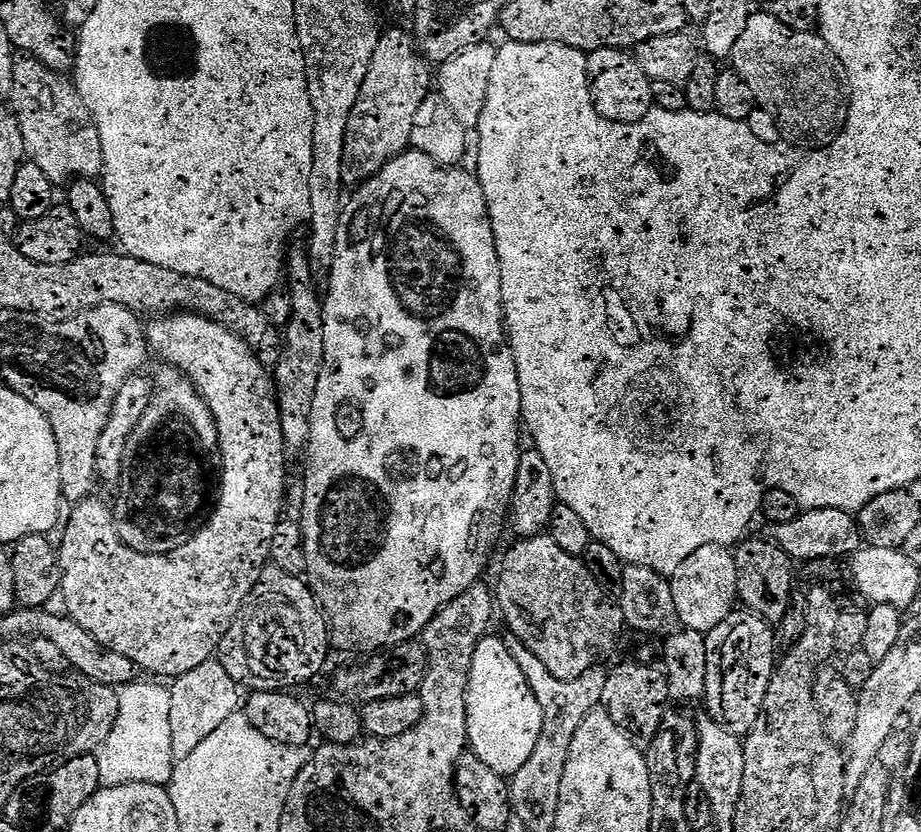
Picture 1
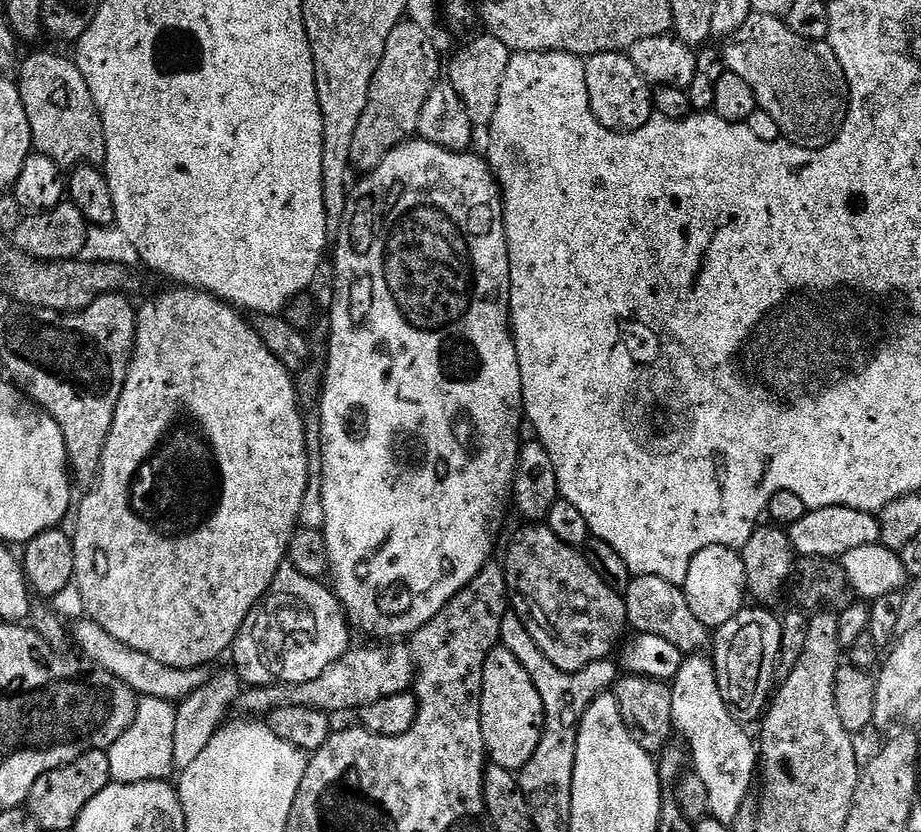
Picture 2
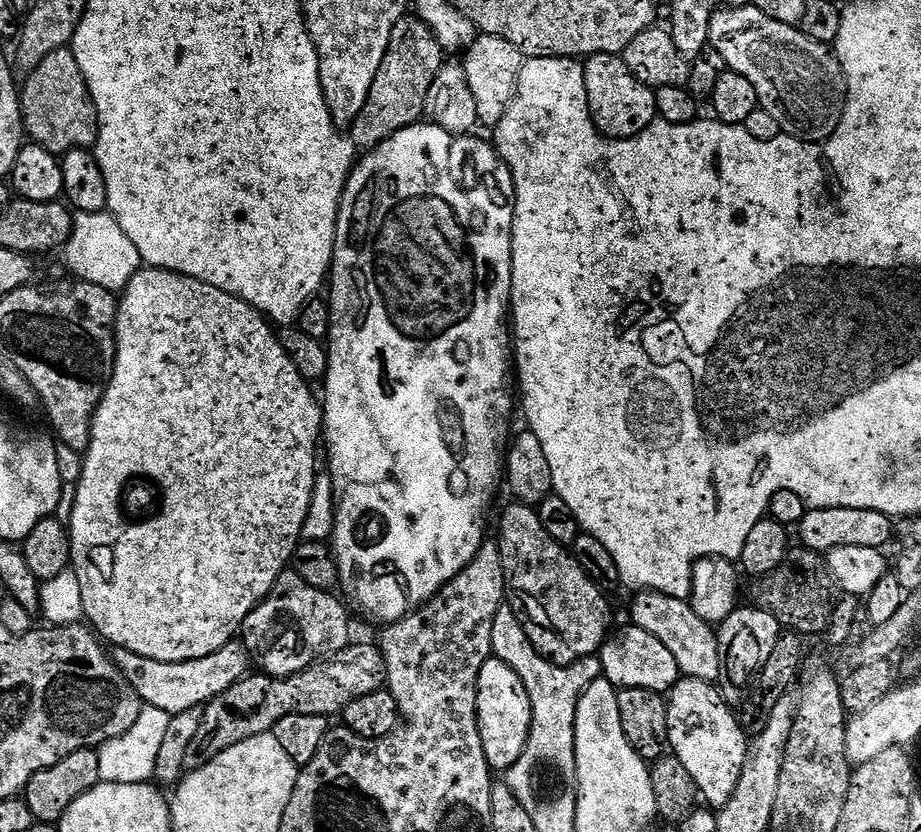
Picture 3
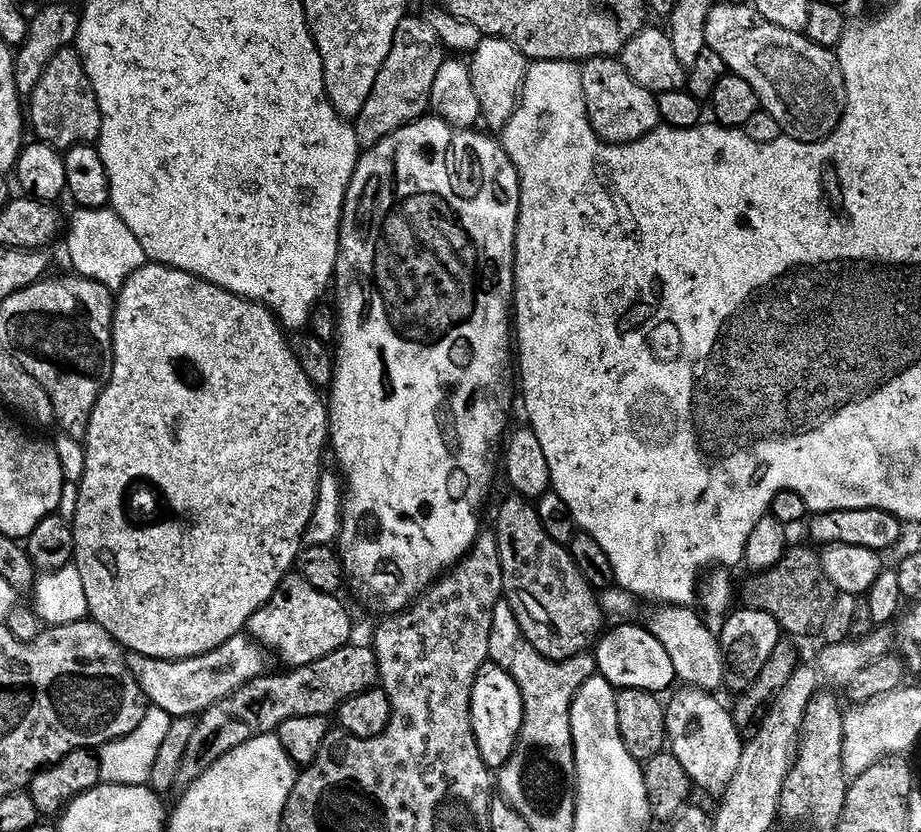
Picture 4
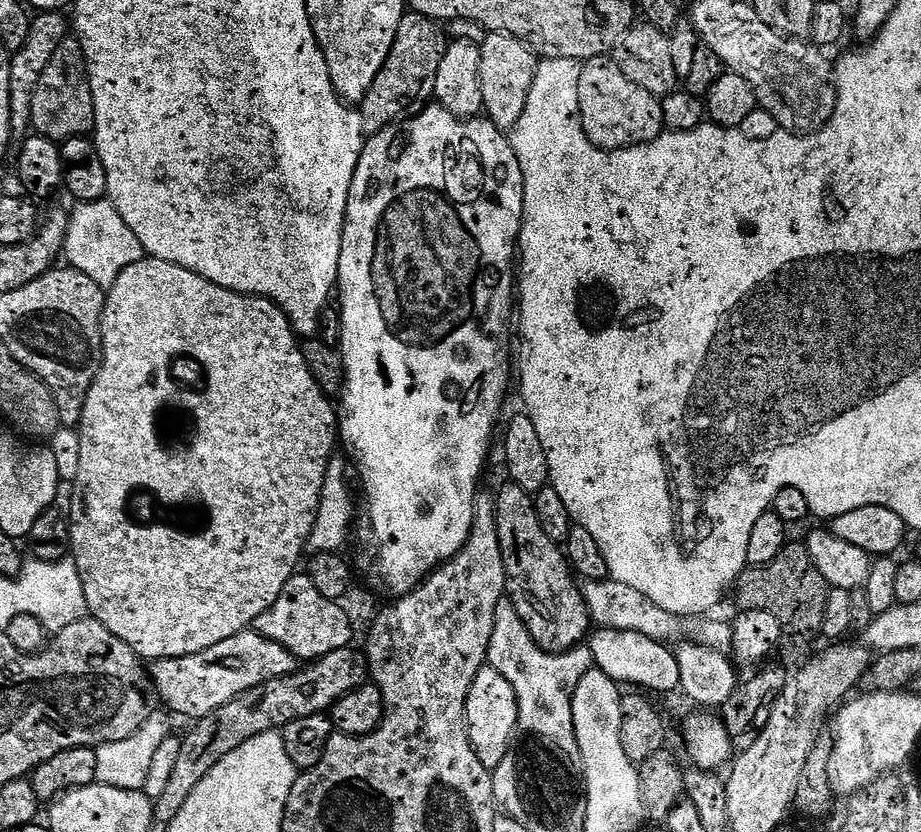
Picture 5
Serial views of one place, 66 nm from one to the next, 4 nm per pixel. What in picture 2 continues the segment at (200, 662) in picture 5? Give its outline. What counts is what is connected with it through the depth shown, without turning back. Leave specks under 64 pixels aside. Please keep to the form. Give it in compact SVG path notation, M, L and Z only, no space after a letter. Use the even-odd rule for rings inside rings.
M80 618L76 625L70 628L70 640L76 643L76 648L96 668L101 668L108 676L121 680L132 692L137 692L140 698L158 698L169 702L179 702L189 693L198 689L206 682L205 673L198 668L171 668L162 662L154 662L146 654L118 642L94 621Z

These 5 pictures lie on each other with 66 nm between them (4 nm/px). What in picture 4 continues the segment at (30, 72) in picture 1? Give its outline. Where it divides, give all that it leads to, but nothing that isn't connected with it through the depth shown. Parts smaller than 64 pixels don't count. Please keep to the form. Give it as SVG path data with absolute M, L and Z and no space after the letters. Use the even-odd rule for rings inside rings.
M66 47L54 55L31 96L27 97L26 116L31 131L32 128L36 131L35 139L57 150L77 148L79 144L95 145L99 141L102 114L79 52Z

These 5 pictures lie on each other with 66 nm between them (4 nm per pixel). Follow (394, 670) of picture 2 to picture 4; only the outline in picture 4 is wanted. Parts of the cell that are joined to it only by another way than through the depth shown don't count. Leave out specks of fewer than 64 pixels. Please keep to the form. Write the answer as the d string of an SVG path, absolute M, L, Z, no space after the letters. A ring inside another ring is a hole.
M349 643L313 664L292 668L285 676L260 676L206 709L196 720L190 746L186 746L182 766L178 766L177 785L193 784L206 774L206 770L210 770L210 766L214 766L214 762L218 762L218 758L254 738L279 733L282 722L290 718L331 717L342 702L354 698L354 694L377 687L380 667L376 653L371 647L363 648L356 643Z

